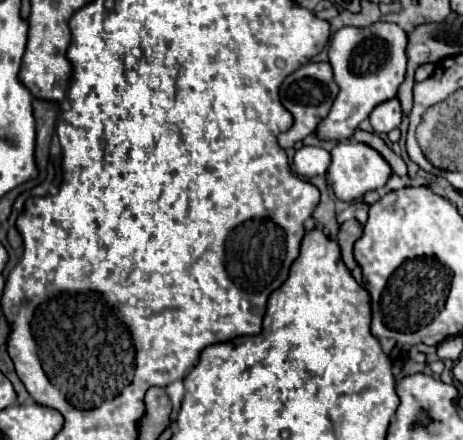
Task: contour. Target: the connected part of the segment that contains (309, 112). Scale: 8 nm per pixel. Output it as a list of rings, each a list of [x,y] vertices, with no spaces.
[[[322,61],[320,63],[308,63],[304,67],[296,69],[294,73],[290,73],[280,87],[280,101],[292,113],[294,125],[286,133],[278,135],[280,147],[282,149],[294,147],[296,141],[302,141],[308,135],[314,135],[320,121],[326,119],[326,115],[330,113],[330,107],[332,107],[336,95],[338,95],[338,85],[334,81],[334,73],[332,73],[330,63],[322,63]]]

